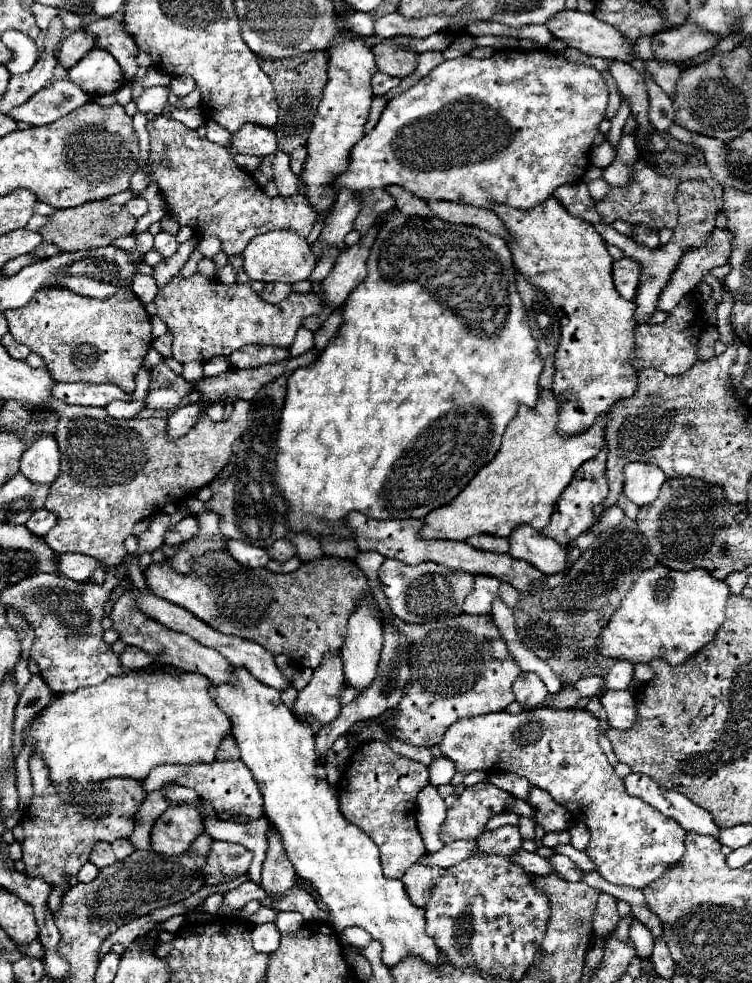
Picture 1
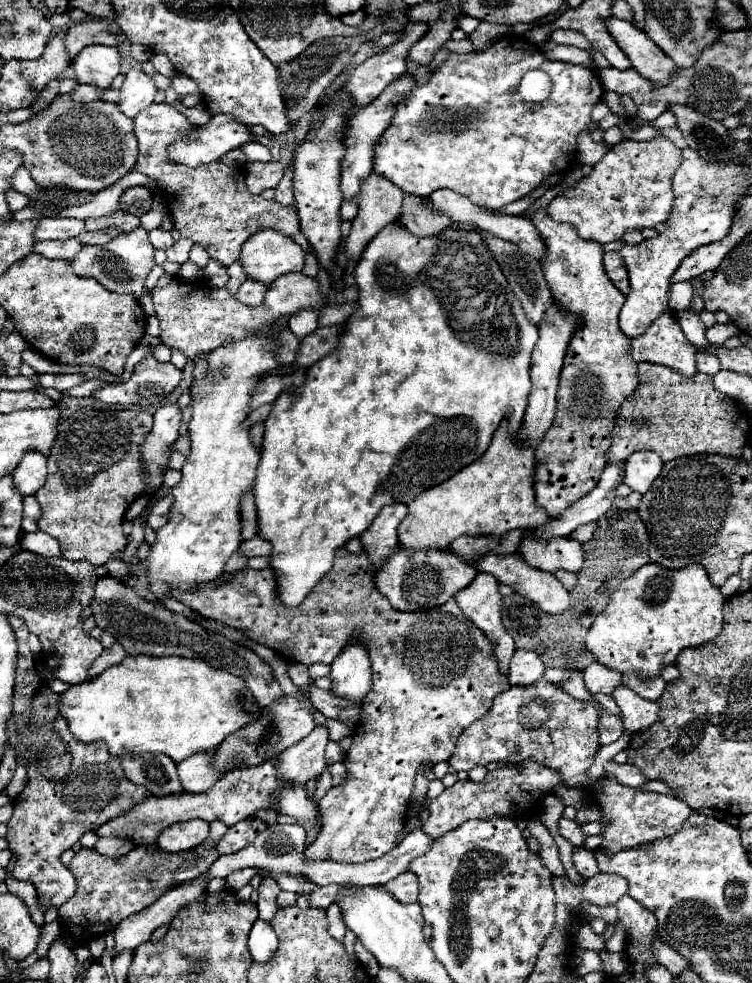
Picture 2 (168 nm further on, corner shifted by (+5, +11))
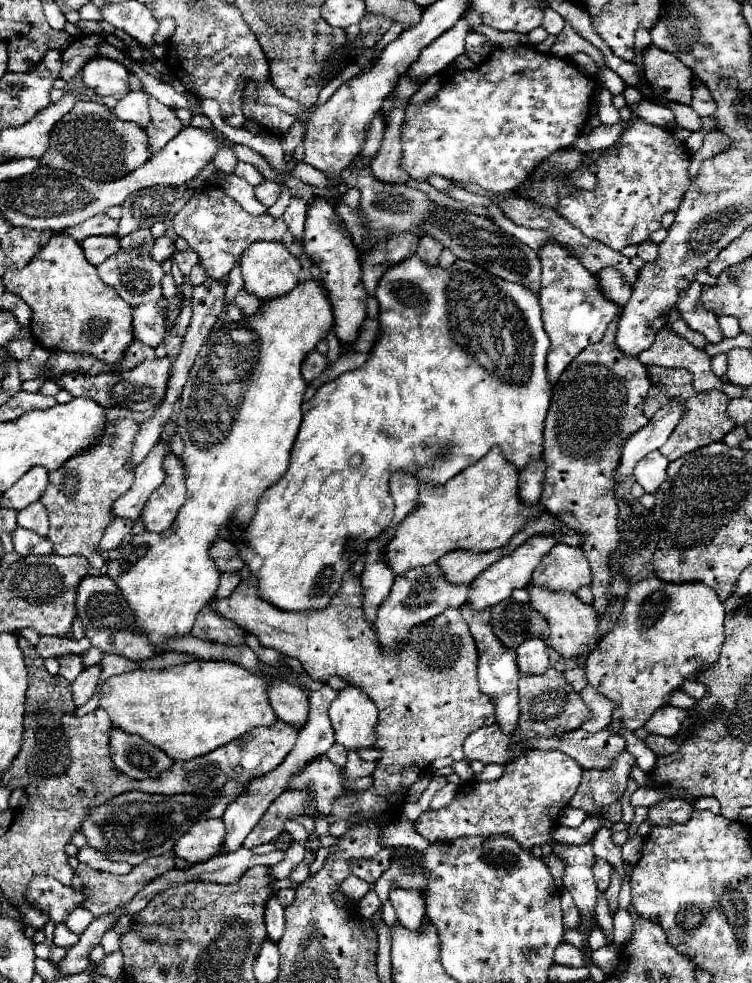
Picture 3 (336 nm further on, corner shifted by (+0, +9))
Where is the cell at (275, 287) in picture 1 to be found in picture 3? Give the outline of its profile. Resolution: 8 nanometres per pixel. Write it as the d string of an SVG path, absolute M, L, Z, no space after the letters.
M240 289L238 295L234 297L234 303L240 307L240 311L248 317L248 315L254 315L254 311L258 311L258 307L262 305L260 299L254 299L252 293L246 293L246 289Z

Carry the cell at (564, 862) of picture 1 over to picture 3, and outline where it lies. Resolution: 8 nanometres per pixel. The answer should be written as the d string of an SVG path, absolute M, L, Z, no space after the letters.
M598 859L598 861L594 863L594 877L596 877L598 889L600 889L600 891L606 891L608 885L610 885L610 879L612 879L612 867L610 867L606 861Z

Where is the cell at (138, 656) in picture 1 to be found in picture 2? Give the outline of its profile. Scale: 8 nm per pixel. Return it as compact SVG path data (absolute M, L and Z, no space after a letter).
M115 641L115 643L113 643L113 647L103 649L103 653L101 653L101 655L99 655L99 659L97 659L97 663L93 663L93 671L89 673L89 679L91 679L91 677L95 677L99 671L103 671L103 669L107 669L107 667L119 665L125 657L127 657L127 651L121 647L121 643L119 643L119 641Z

